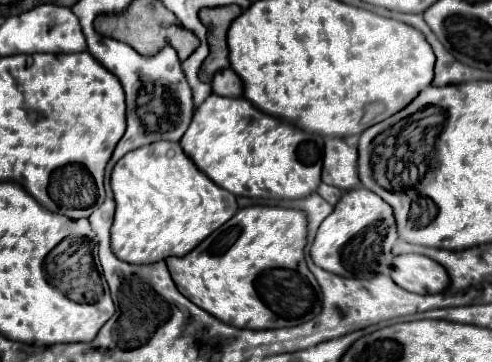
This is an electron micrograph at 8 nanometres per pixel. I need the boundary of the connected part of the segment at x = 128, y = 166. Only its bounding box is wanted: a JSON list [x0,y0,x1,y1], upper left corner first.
[111,142,237,264]

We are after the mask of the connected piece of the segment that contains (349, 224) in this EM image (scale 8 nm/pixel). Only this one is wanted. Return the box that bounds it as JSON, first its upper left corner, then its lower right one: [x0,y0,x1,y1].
[311,188,395,278]

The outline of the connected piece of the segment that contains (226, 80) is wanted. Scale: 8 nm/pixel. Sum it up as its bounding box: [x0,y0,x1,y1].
[211,68,243,98]

